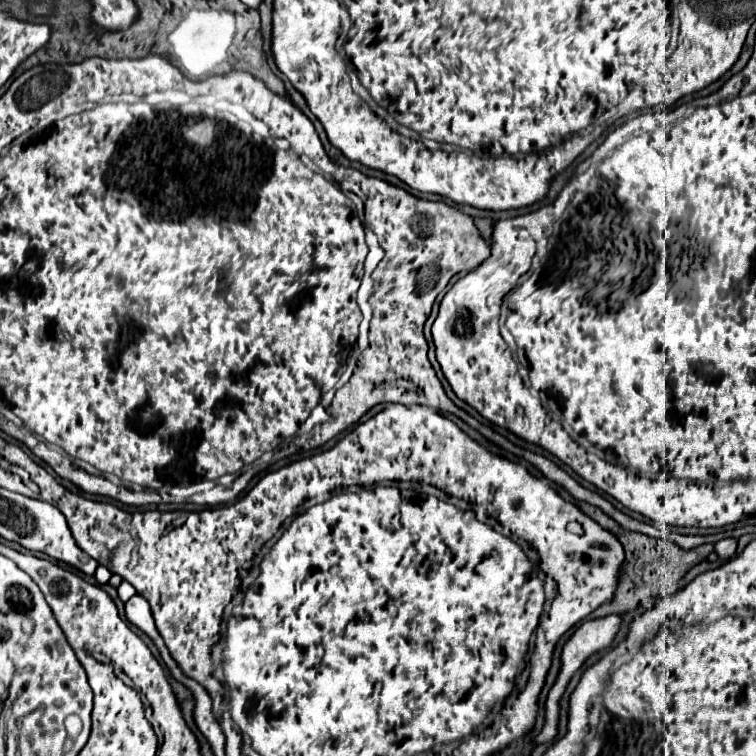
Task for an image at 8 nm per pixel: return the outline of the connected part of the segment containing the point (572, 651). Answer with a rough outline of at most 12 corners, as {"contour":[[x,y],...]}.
{"contour":[[621,616],[583,622],[563,646],[563,666],[547,696],[537,742],[557,736],[559,700],[583,662],[607,648]]}

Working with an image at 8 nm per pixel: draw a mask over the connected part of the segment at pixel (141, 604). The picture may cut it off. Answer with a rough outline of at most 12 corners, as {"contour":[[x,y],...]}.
{"contour":[[139,594],[125,604],[133,626],[149,634],[155,628],[149,604]]}

